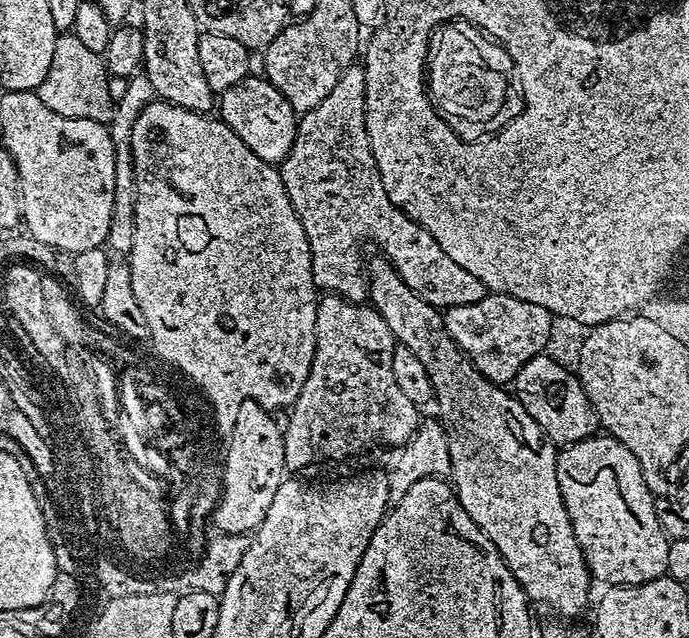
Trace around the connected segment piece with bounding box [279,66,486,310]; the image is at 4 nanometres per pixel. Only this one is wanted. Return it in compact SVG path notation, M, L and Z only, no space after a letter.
M353 66L346 70L346 74L342 74L342 78L338 82L338 86L334 86L334 90L330 90L330 94L321 104L314 110L303 113L299 117L296 125L296 141L290 150L290 154L284 159L284 163L279 165L280 177L286 186L286 194L290 198L290 206L294 206L294 214L298 214L298 218L302 222L302 230L306 230L306 242L310 242L310 258L312 259L312 277L316 283L317 289L323 290L325 293L339 296L340 299L349 302L360 302L366 296L366 268L360 264L360 239L363 236L369 236L374 243L377 244L379 251L393 264L397 274L402 278L402 282L406 282L406 286L410 286L410 290L414 290L414 294L418 294L418 298L422 298L422 302L430 302L430 306L441 310L457 308L458 306L474 306L478 302L482 302L486 295L486 289L482 282L478 282L478 278L474 278L474 274L470 274L466 270L462 270L462 266L458 266L458 262L454 262L450 258L450 254L446 254L446 250L442 250L442 246L438 246L438 242L434 242L434 238L421 226L415 224L402 210L398 210L394 206L394 202L390 202L390 198L386 194L386 190L382 186L382 178L378 174L378 166L374 162L374 154L370 150L370 138L366 130L366 118L364 117L364 95L366 94L366 82L364 81L363 67Z

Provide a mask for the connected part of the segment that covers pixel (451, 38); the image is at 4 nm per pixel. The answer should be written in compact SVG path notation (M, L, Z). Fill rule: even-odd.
M441 26L432 33L426 61L426 91L456 135L465 142L476 142L508 127L514 116L514 88L498 69L488 65L487 58L463 30L460 26Z

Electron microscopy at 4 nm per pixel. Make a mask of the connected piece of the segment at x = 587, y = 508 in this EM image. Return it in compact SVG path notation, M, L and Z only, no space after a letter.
M592 434L578 444L565 447L556 457L556 477L566 510L572 519L574 538L582 550L593 581L613 588L637 588L657 580L668 571L669 537L656 516L653 489L638 466L638 458L613 436Z

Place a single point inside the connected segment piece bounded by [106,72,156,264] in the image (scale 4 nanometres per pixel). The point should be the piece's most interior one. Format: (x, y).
(139, 93)

